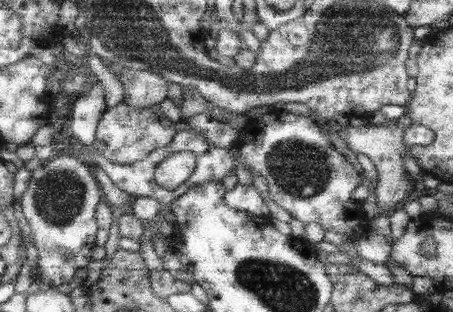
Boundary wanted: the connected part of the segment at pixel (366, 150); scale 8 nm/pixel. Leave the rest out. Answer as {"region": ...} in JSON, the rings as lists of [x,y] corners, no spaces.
{"region":[[[404,114],[401,118],[396,119],[395,121],[387,121],[381,125],[374,125],[371,122],[366,126],[359,126],[359,128],[355,128],[355,126],[348,125],[346,128],[339,129],[339,137],[343,140],[343,142],[347,145],[347,148],[351,150],[354,155],[363,155],[366,156],[373,166],[375,166],[375,170],[377,171],[377,180],[375,184],[370,184],[370,189],[374,190],[374,204],[376,204],[377,208],[381,208],[382,214],[390,213],[392,210],[397,208],[408,195],[409,189],[412,185],[412,180],[409,178],[409,175],[405,172],[405,167],[403,167],[403,156],[405,156],[405,145],[403,145],[403,132],[407,130],[407,126],[409,126],[410,120]]]}

